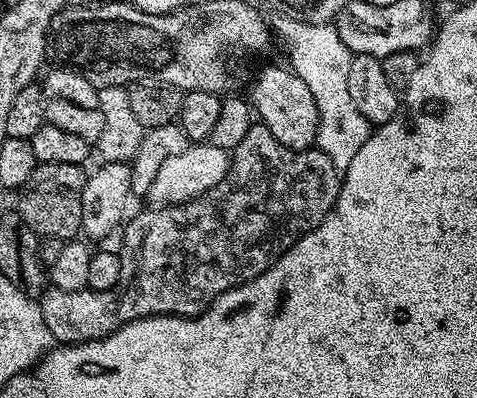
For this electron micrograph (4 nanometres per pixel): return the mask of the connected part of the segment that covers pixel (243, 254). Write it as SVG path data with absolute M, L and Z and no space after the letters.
M255 123L248 131L248 135L244 135L244 139L240 139L238 146L230 153L230 169L226 173L226 177L220 179L220 183L216 183L216 187L204 191L204 195L186 201L183 205L164 205L151 208L149 210L151 213L146 217L146 233L126 233L123 237L120 237L120 241L123 241L123 245L120 245L122 266L120 267L120 283L116 283L114 289L96 291L95 289L84 288L80 291L64 291L53 287L47 288L40 298L44 323L48 323L48 331L52 331L55 342L63 345L79 345L85 341L95 341L101 337L107 337L112 331L116 331L141 317L159 317L160 315L197 317L224 291L235 289L237 285L243 285L245 281L256 279L261 273L268 271L309 229L315 229L336 203L339 184L340 171L336 167L332 167L332 159L328 159L328 155L324 155L321 149L317 147L289 149L284 147L284 143L276 140L276 135L272 135L272 131L268 131L266 125Z

